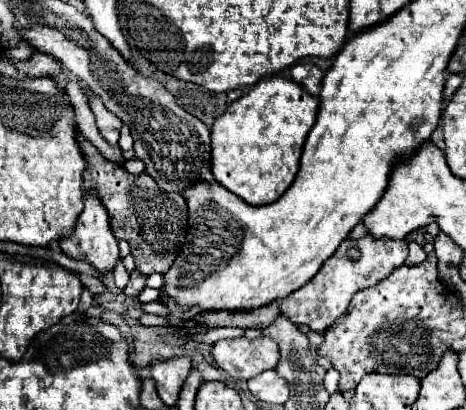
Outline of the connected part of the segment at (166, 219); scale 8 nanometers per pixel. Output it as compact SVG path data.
M77 134L77 144L81 148L81 154L87 160L85 170L85 184L83 190L95 190L97 198L105 206L109 214L109 226L117 240L129 242L131 256L135 258L137 270L143 276L149 276L151 272L163 274L173 264L173 258L179 250L179 240L185 236L185 200L177 192L165 192L149 178L147 172L133 176L129 174L121 164L109 162L85 136Z

